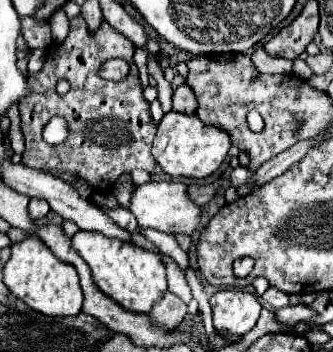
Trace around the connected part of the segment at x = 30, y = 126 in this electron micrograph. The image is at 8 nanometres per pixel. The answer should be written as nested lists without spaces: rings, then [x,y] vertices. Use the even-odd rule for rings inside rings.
[[[73,17],[69,21],[69,35],[63,43],[51,43],[47,47],[47,59],[43,69],[37,75],[29,77],[29,85],[33,95],[29,99],[21,99],[21,131],[27,139],[23,165],[31,169],[55,169],[69,171],[83,181],[87,181],[93,189],[111,189],[121,173],[145,169],[155,169],[155,159],[151,155],[151,143],[155,137],[155,123],[149,113],[149,103],[143,97],[137,65],[133,63],[135,45],[115,31],[107,21],[91,33],[87,29],[85,19]],[[121,57],[129,63],[129,75],[121,81],[105,81],[97,75],[99,65]],[[59,79],[67,79],[71,89],[67,95],[57,95],[55,85]],[[53,115],[61,115],[69,123],[69,137],[63,145],[49,145],[43,141],[41,131]]]

